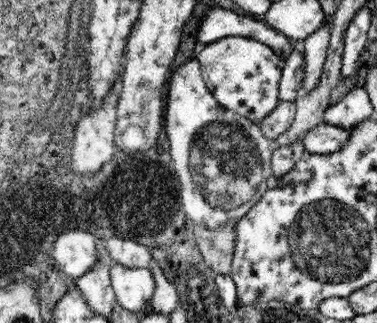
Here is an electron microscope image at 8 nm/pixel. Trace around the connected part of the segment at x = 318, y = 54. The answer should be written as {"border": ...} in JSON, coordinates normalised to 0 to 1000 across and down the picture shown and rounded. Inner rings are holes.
{"border":[[[857,62],[844,96],[833,96],[817,121],[809,121],[796,142],[806,161],[809,226],[801,251],[801,285],[833,282],[844,269],[844,251],[854,238],[854,207],[865,183],[875,133],[878,74]]]}

